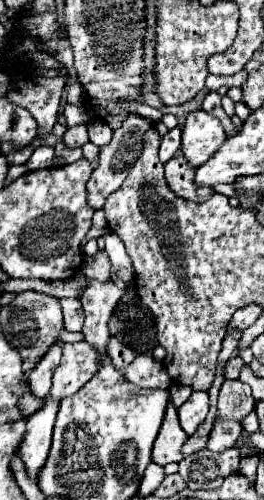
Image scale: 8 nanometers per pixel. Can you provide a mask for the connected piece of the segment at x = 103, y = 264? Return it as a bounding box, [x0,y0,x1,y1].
[84,250,110,280]

